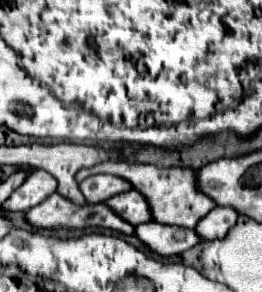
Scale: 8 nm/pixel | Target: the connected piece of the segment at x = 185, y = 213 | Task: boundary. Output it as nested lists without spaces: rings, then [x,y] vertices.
[[[103,162],[95,164],[93,168],[81,168],[77,176],[87,178],[91,174],[111,174],[127,180],[133,190],[141,192],[151,208],[151,220],[165,224],[165,226],[181,226],[181,228],[193,228],[211,208],[215,208],[213,200],[207,196],[201,196],[195,188],[195,170],[191,168],[157,168],[149,164],[125,164],[125,162]]]

